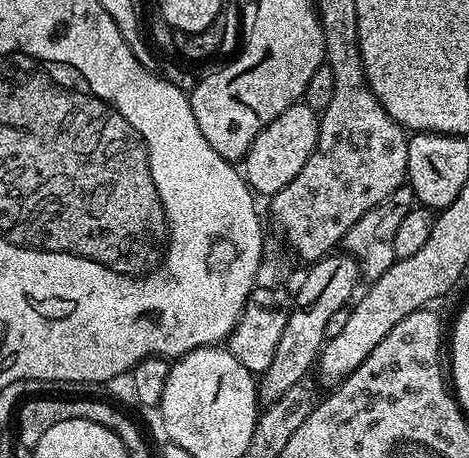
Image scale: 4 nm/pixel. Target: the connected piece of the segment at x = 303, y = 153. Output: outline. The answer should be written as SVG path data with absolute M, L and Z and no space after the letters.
M299 102L288 106L280 118L276 118L252 142L252 146L246 151L244 157L244 175L246 183L259 197L269 198L275 196L300 170L304 170L304 162L314 152L314 147L318 141L318 121L319 113L311 110L305 102Z

